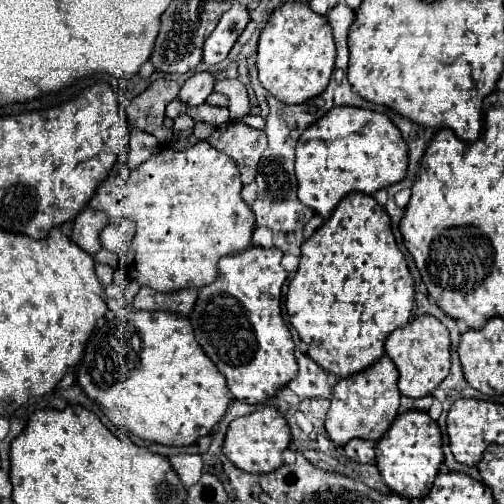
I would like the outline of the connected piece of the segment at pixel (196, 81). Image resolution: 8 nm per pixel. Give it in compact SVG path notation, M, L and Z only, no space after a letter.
M196 73L182 85L178 99L188 107L198 107L206 101L206 97L212 93L214 77L210 73Z

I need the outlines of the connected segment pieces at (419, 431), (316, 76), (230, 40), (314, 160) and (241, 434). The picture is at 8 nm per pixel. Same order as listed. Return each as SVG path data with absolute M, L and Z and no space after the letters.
M424 411L402 413L388 429L386 437L382 437L382 441L378 441L376 445L376 467L384 483L390 487L392 493L406 499L422 499L430 491L430 485L440 471L442 461L442 433L436 421L432 421L430 415Z
M284 3L270 15L266 27L260 33L256 57L260 83L286 105L306 103L308 99L320 95L328 87L330 75L334 71L334 61L336 45L332 27L328 19L314 13L308 3Z
M234 5L232 9L228 9L220 17L216 29L204 43L204 63L216 65L216 63L224 61L228 57L230 49L234 47L234 43L238 41L240 33L246 29L248 21L250 21L250 17L248 17L248 9L244 5Z
M334 107L322 119L318 119L306 133L302 133L296 145L296 179L298 179L298 199L320 213L324 219L330 217L334 207L352 191L374 195L378 189L400 183L408 169L408 147L398 131L398 127L378 111L368 111L360 107Z
M262 407L230 423L224 439L224 453L238 469L254 475L266 475L284 465L282 453L288 449L288 445L290 445L290 427L282 413L274 407Z

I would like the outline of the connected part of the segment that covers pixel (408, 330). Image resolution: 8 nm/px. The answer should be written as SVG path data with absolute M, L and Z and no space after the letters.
M432 315L412 319L406 327L396 329L386 341L386 355L394 361L400 377L398 389L402 395L420 399L430 395L450 373L450 335L448 329Z

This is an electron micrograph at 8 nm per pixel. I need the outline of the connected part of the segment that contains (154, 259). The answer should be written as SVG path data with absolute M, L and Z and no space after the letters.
M200 141L184 151L174 151L164 145L146 163L130 173L130 181L116 178L116 173L111 172L99 185L90 207L102 209L110 217L110 223L118 223L124 217L130 217L136 223L136 235L119 264L125 268L129 279L138 281L140 285L160 293L174 293L188 287L202 289L218 277L220 257L242 253L252 245L254 213L240 195L242 181L238 167L226 153L214 149L206 141Z

